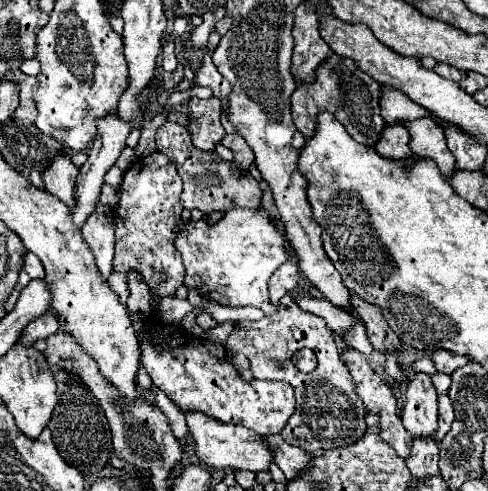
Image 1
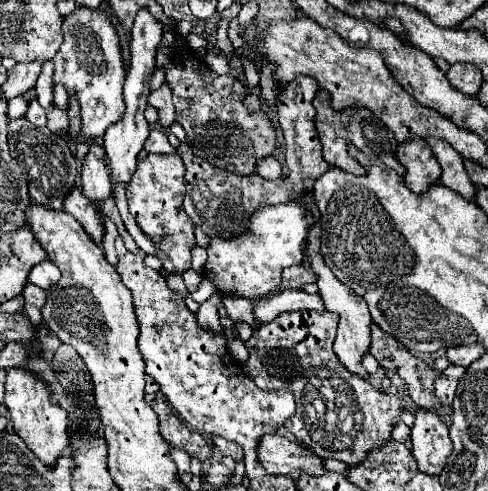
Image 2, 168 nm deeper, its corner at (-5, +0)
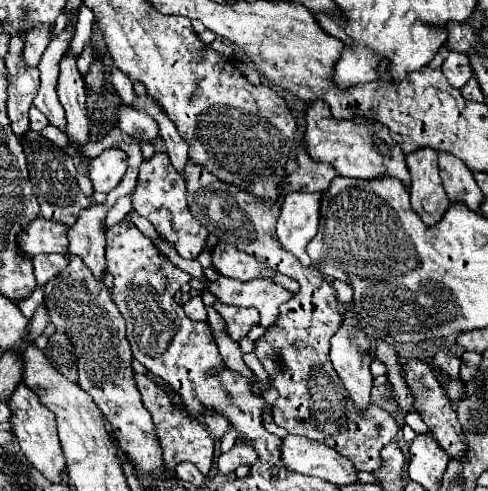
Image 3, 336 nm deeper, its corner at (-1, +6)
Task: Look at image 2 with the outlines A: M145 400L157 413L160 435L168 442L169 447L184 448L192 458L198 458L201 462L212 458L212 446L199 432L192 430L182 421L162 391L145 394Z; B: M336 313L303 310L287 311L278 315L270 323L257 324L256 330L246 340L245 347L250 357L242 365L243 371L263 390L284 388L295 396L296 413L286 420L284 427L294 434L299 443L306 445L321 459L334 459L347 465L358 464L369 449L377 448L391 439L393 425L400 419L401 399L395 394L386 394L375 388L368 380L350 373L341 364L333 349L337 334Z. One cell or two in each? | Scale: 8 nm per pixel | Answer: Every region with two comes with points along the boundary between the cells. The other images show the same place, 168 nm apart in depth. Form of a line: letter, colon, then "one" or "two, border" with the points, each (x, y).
A: one
B: one

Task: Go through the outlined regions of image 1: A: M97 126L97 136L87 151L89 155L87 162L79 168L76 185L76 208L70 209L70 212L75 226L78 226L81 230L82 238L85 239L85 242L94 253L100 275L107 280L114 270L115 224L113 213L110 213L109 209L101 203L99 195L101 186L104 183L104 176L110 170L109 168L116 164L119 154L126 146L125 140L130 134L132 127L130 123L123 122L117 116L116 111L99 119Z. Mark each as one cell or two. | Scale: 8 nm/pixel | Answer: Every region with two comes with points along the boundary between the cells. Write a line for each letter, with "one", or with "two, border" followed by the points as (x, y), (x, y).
A: two, border (98, 198), (94, 209), (84, 220), (80, 229)

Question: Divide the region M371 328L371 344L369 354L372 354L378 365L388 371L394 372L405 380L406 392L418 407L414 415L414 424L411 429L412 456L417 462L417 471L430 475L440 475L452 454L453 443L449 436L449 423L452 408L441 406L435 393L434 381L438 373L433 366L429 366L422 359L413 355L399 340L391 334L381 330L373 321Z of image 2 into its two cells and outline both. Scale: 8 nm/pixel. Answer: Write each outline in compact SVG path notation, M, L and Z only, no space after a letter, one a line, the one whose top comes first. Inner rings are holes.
M373 321L370 325L371 328L371 344L369 349L369 354L372 354L378 365L388 371L394 372L401 376L405 380L406 392L409 393L409 396L415 402L415 405L419 408L429 408L433 412L440 413L441 418L444 419L446 424L449 424L451 421L452 408L441 406L440 402L437 400L435 393L434 381L438 373L435 371L433 366L429 366L422 359L413 355L405 346L400 343L399 340L394 338L391 334L381 330L377 324Z
M417 408L411 429L412 456L417 462L417 471L440 475L452 454L453 443L449 436L449 424L440 413L429 408Z

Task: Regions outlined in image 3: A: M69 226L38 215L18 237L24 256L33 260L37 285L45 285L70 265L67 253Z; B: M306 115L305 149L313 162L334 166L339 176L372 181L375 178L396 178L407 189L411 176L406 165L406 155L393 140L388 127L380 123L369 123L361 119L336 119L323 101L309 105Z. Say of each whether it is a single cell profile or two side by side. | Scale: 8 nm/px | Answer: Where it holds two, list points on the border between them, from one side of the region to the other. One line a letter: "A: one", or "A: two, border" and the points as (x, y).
A: two, border (64, 254), (58, 252), (37, 253), (30, 258)
B: one

